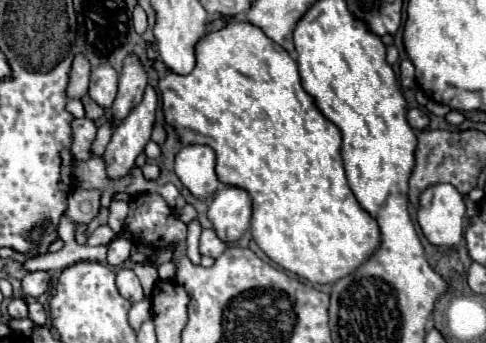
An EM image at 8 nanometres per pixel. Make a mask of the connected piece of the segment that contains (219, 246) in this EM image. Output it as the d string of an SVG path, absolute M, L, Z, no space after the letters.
M204 229L202 237L200 237L200 253L202 255L210 255L210 257L218 257L228 245L216 235L214 229Z

